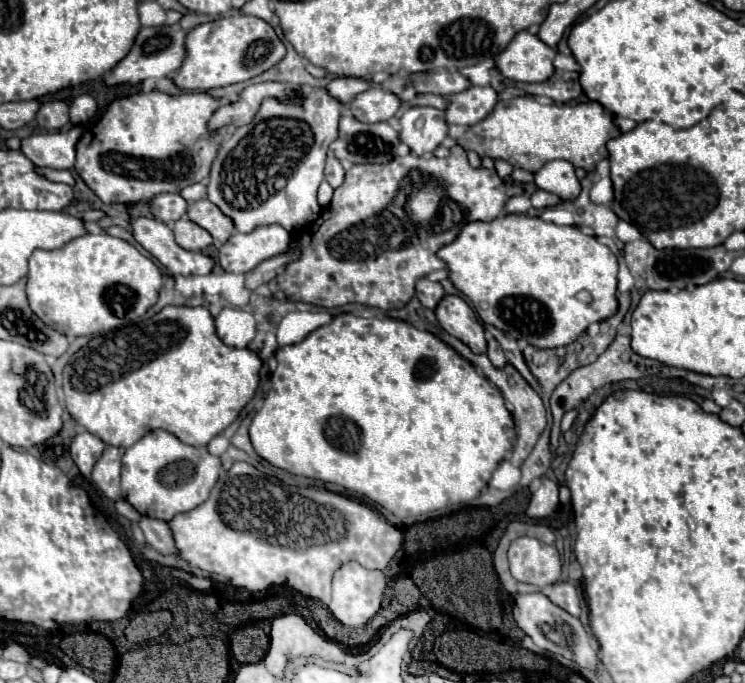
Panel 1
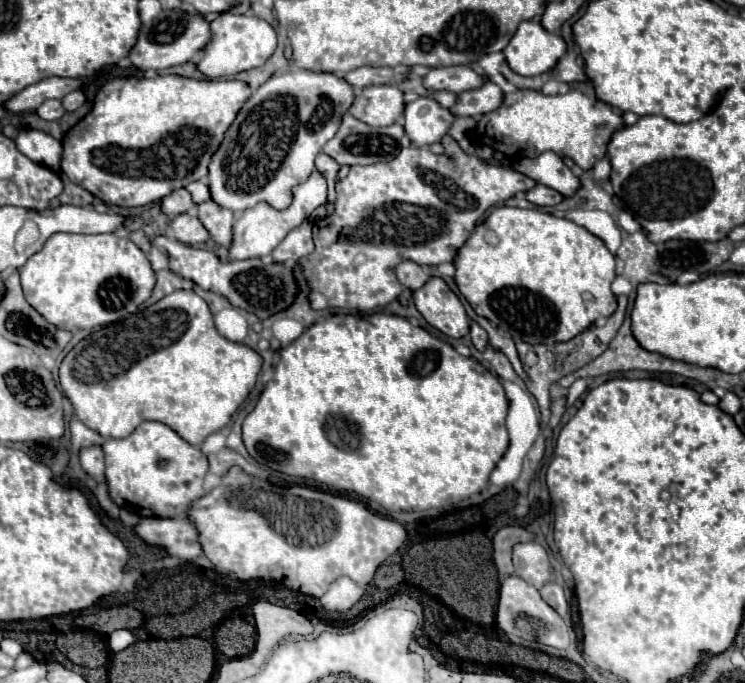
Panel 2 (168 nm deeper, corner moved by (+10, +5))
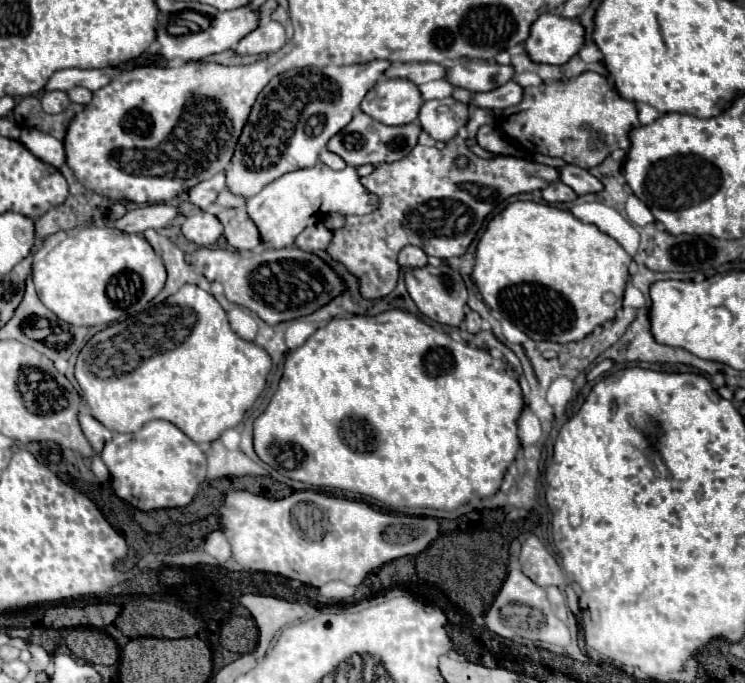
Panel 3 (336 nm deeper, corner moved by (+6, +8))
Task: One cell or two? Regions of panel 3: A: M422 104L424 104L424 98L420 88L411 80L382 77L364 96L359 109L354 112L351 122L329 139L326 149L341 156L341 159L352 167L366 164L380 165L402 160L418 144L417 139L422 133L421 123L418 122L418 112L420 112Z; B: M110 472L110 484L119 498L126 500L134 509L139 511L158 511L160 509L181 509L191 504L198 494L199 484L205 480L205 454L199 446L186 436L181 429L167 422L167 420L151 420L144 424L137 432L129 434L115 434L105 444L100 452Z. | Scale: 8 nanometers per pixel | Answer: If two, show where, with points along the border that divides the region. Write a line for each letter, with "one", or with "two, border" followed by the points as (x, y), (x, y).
A: two, border (359, 108), (386, 125), (402, 125), (414, 119), (417, 120)
B: one

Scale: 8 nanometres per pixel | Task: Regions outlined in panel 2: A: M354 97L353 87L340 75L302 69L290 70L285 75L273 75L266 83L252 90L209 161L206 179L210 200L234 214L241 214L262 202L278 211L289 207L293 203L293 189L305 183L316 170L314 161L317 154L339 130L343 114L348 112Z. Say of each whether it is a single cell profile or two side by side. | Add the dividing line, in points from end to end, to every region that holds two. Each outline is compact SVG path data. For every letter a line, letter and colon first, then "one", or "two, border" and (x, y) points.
A: one

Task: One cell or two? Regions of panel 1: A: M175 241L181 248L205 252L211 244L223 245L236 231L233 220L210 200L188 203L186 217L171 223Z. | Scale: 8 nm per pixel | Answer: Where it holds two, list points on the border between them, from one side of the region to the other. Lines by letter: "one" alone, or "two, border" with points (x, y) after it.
A: two, border (185, 217), (200, 225), (215, 242)

